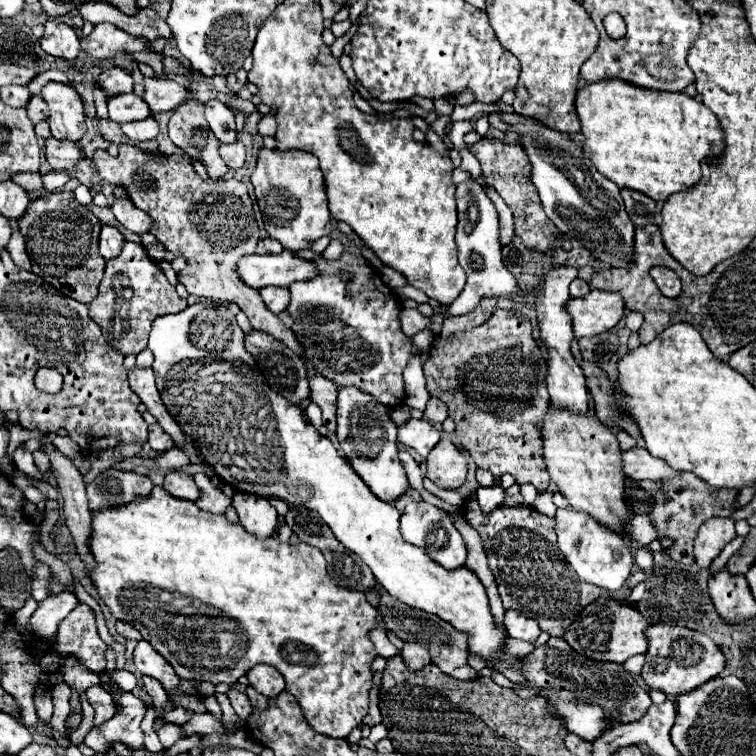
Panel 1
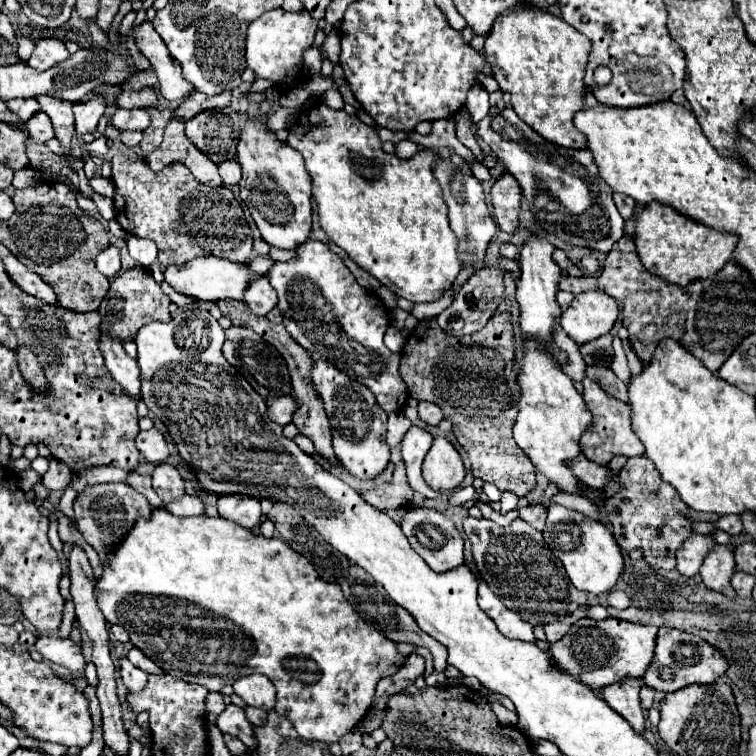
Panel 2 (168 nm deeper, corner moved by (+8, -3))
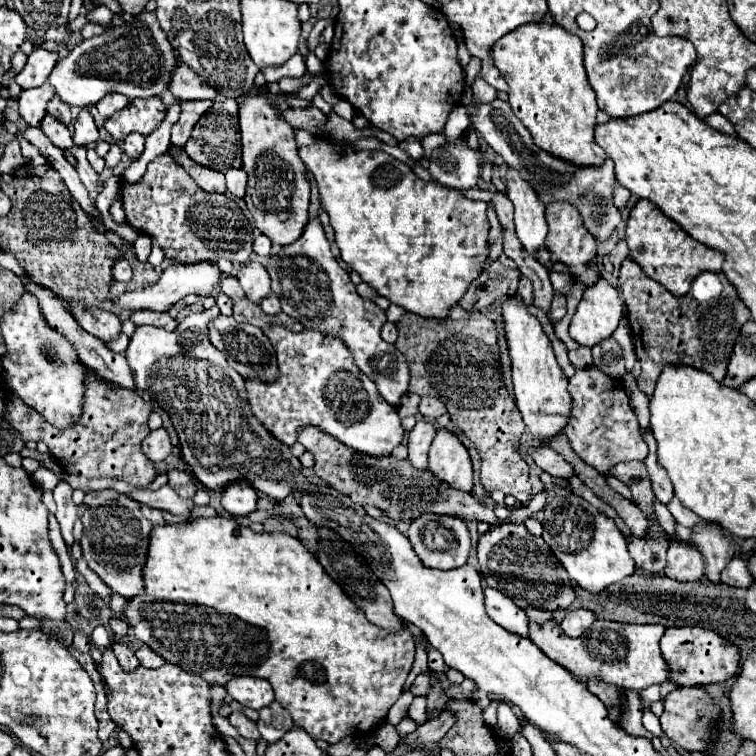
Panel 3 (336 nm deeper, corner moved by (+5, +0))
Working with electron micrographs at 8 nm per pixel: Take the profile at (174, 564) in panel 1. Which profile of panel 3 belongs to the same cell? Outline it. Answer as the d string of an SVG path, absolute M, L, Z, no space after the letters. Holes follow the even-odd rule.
M199 517L191 519L187 523L165 523L151 531L149 535L149 549L147 549L147 563L143 567L143 583L145 589L141 595L135 595L127 599L127 605L123 609L125 621L133 627L135 637L149 645L159 657L163 657L167 663L179 665L185 671L205 679L211 685L227 685L237 675L249 675L249 677L261 677L267 679L275 691L275 699L281 703L283 709L289 711L295 725L303 727L315 741L323 739L327 743L337 743L347 735L361 737L363 733L369 733L375 725L381 723L383 717L387 717L389 707L397 701L397 697L403 691L403 683L411 671L413 657L415 657L415 641L409 631L391 633L385 631L373 623L369 623L363 615L363 611L339 589L335 581L325 573L325 569L319 565L319 561L305 551L305 547L297 541L297 537L291 537L287 533L255 533L249 527L239 525L235 519L227 517Z

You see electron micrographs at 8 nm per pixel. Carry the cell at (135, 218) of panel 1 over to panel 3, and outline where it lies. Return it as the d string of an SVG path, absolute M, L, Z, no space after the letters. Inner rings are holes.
M57 95L51 97L51 101L47 103L47 113L53 115L55 119L59 119L61 123L69 125L73 121L73 115L71 115L71 107L67 103L63 103Z

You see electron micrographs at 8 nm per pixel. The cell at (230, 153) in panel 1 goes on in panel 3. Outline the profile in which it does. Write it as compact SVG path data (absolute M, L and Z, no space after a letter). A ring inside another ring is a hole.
M233 169L225 171L225 179L227 179L227 191L231 195L243 197L245 195L245 185L247 185L247 173L243 169Z

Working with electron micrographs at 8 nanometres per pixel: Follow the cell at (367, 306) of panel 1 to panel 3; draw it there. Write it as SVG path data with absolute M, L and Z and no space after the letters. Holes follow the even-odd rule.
M311 219L295 243L271 257L267 271L271 275L271 289L279 297L283 313L297 319L303 329L317 329L341 339L351 351L355 365L373 379L381 397L387 403L397 405L409 387L405 357L395 345L381 339L381 327L387 321L385 311L357 293L349 273L333 257L319 219Z

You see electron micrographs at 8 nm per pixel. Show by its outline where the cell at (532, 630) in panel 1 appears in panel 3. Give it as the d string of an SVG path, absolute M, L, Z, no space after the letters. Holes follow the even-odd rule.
M487 587L485 589L485 609L487 615L501 625L503 629L517 633L521 637L529 635L529 617L523 609L519 609L509 597L505 597L501 591Z

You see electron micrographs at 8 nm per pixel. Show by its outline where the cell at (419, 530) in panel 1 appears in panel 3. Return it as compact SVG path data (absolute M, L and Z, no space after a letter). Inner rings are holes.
M425 513L417 519L411 521L411 527L407 531L407 537L419 555L419 559L433 569L455 569L467 563L467 555L471 549L471 539L469 539L469 529L459 517L451 515L435 515L435 513Z

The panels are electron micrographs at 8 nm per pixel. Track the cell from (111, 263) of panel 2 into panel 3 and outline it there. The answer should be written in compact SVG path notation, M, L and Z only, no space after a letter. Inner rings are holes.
M119 259L115 265L113 265L113 279L115 281L129 281L133 275L131 271L131 265L127 259Z

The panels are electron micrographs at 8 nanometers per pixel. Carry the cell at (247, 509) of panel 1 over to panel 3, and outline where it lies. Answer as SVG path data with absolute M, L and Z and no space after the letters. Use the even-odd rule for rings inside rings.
M231 483L223 491L221 505L237 519L253 513L257 509L257 499L259 495L249 483Z

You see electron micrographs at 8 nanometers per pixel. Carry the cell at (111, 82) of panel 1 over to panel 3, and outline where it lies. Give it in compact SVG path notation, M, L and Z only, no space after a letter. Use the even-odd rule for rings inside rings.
M87 107L79 111L79 115L77 115L75 123L73 123L73 129L75 129L75 133L73 133L73 141L75 141L75 145L83 145L83 147L87 147L87 145L97 143L97 139L99 139L97 125L95 125L93 115L89 113Z

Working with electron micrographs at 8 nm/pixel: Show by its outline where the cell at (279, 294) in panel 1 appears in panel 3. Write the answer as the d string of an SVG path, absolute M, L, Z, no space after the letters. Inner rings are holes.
M245 263L241 265L237 279L247 295L247 299L251 299L253 303L261 303L269 293L271 293L271 279L267 269L261 263Z

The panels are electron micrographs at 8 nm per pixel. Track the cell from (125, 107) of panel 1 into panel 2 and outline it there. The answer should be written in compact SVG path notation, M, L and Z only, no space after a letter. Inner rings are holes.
M144 108L134 110L116 110L116 114L110 118L110 124L124 132L124 130L146 130L150 126L150 116Z

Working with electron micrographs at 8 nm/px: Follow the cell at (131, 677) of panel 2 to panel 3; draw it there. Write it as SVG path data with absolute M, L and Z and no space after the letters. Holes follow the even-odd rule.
M115 643L115 645L113 645L113 653L115 653L119 665L123 667L123 671L135 671L135 669L139 667L139 661L137 661L135 653L133 653L127 645Z

